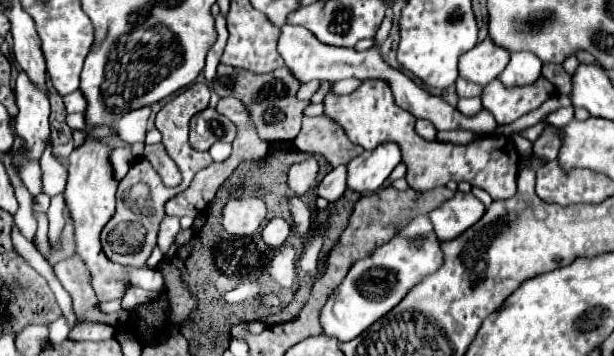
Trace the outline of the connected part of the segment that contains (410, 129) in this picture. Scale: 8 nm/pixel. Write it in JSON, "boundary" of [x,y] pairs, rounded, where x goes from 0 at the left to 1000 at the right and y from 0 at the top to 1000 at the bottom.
{"boundary":[[[591,228],[591,239],[572,267],[546,267],[536,256],[526,278],[529,323],[552,346],[568,396],[598,419],[598,407],[617,407],[640,396],[656,430],[663,463],[663,514],[673,537],[692,542],[731,508],[761,508],[770,525],[790,531],[803,559],[829,559],[842,537],[842,458],[832,390],[819,379],[790,379],[764,407],[738,407],[718,396],[692,396],[676,374],[676,329],[666,312],[640,295],[640,267],[624,228]]]}

